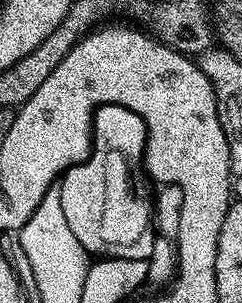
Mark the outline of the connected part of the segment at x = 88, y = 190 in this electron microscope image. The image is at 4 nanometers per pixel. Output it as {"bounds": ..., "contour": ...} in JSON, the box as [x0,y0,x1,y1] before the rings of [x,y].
{"bounds":[61,104,146,255],"contour":[[[103,104],[96,110],[89,110],[89,115],[93,117],[91,153],[80,164],[68,168],[61,177],[65,186],[65,220],[77,226],[77,235],[85,249],[98,255],[105,250],[116,253],[118,245],[145,236],[146,199],[137,190],[142,180],[135,170],[125,172],[123,158],[123,154],[139,154],[143,132],[139,119],[116,104]]]}

